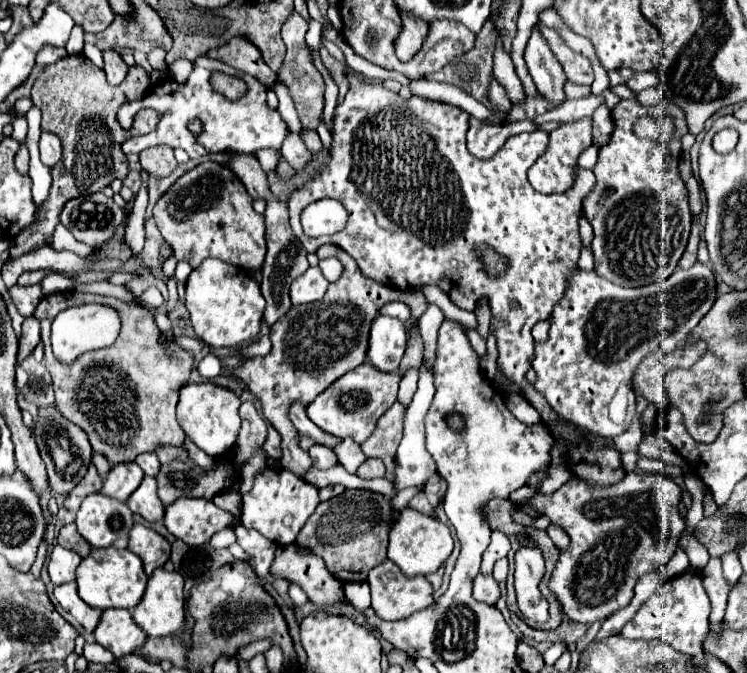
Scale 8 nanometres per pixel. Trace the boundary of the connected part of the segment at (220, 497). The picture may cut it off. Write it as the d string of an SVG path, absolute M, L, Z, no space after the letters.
M239 492L218 494L213 499L216 506L238 516L241 513L241 500L242 495Z

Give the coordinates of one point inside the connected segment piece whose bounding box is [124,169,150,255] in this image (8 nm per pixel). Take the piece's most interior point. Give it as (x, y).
(135, 231)

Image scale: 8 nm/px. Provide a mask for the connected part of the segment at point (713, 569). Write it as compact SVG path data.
M710 559L708 565L702 569L704 575L704 587L712 601L712 613L710 613L710 629L719 634L722 629L722 617L726 611L726 599L730 593L730 585L722 577L722 565L720 559Z

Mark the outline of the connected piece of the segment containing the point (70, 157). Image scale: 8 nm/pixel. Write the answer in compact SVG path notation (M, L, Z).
M68 55L42 69L32 87L32 101L42 111L42 131L50 131L60 137L62 159L56 167L52 167L50 195L40 205L32 227L26 227L16 239L10 241L8 253L12 259L44 245L46 237L54 233L66 201L102 191L114 179L126 177L128 161L120 147L128 137L132 137L132 129L120 127L116 115L118 107L124 103L142 99L148 87L150 77L142 67L138 67L138 83L120 83L112 87L106 81L106 73L84 55Z

